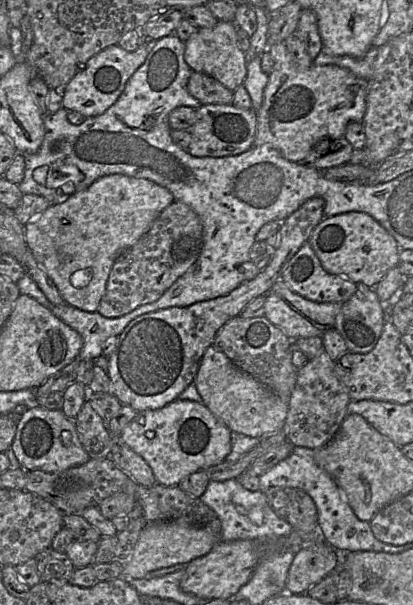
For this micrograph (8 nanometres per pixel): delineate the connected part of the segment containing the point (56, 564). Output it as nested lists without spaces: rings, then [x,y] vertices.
[[[48,547],[34,557],[42,582],[69,581],[75,567],[66,553]]]

